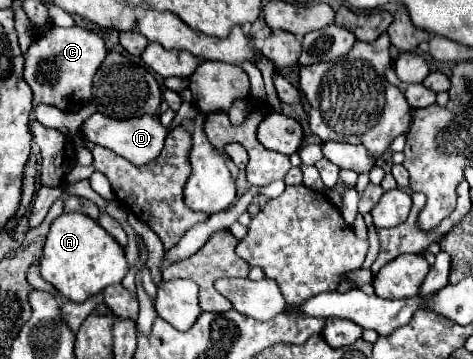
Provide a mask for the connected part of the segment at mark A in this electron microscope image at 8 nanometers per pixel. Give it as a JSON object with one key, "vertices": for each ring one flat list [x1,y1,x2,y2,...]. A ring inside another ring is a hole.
{"vertices":[[73,212,61,214,53,220,39,270,43,280,55,286,61,296,71,302,85,302,87,298,99,294,105,286,121,282,129,270,129,264,125,260,125,250,93,218]]}

